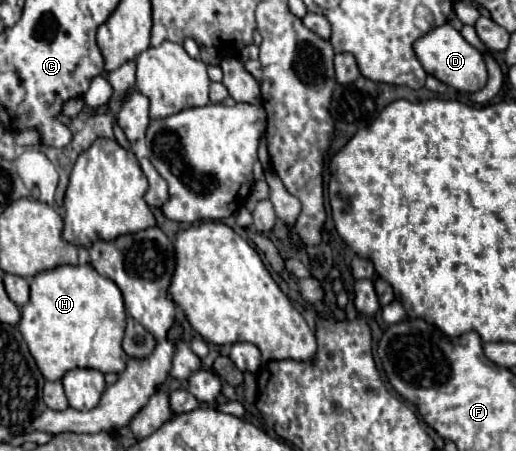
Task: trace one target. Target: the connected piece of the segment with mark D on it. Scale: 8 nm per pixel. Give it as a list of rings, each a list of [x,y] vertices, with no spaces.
[[[449,22],[439,28],[433,28],[425,36],[417,38],[417,42],[413,44],[413,50],[415,50],[415,56],[427,74],[435,76],[437,80],[441,80],[443,84],[447,84],[459,92],[473,94],[473,92],[481,90],[487,82],[487,68],[485,68],[485,60],[483,60],[481,52],[477,48],[473,48],[461,36],[461,32],[455,30]]]

